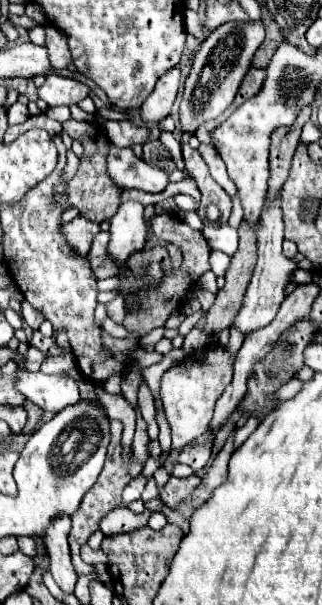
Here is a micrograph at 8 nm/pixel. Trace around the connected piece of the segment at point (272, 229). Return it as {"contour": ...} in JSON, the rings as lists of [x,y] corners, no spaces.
{"contour":[[[280,198],[274,200],[274,202],[266,202],[264,204],[264,212],[262,212],[262,228],[258,232],[258,262],[256,262],[256,270],[254,270],[254,276],[248,284],[248,290],[246,290],[246,296],[244,296],[244,304],[242,304],[242,310],[240,314],[236,316],[234,320],[234,326],[238,330],[242,330],[244,334],[256,330],[256,328],[262,328],[262,326],[268,326],[282,300],[284,300],[284,288],[290,280],[290,272],[298,268],[298,264],[294,260],[288,260],[284,254],[282,254],[282,240],[284,240],[284,222],[282,222],[282,210],[280,210]]]}

